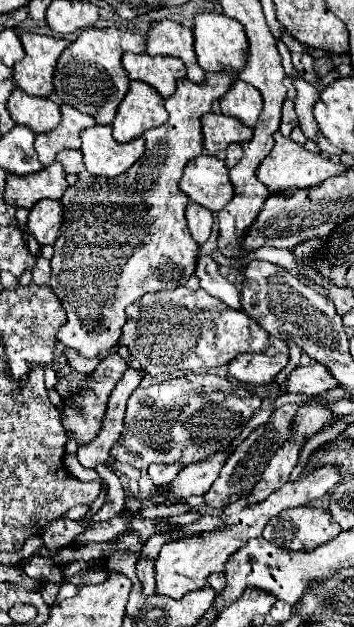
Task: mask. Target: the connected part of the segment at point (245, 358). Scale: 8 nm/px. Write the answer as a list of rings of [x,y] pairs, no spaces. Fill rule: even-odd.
[[[243,353],[229,363],[229,373],[233,379],[243,381],[245,385],[265,385],[287,365],[289,355],[267,357],[263,353]]]

